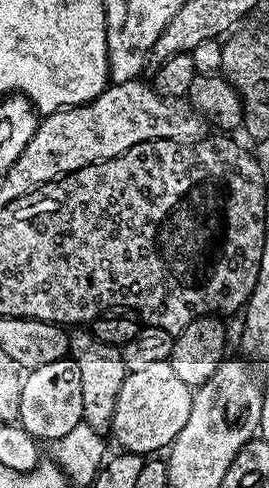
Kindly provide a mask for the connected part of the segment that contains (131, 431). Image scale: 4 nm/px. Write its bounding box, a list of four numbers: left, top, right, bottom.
[112,360,194,454]

